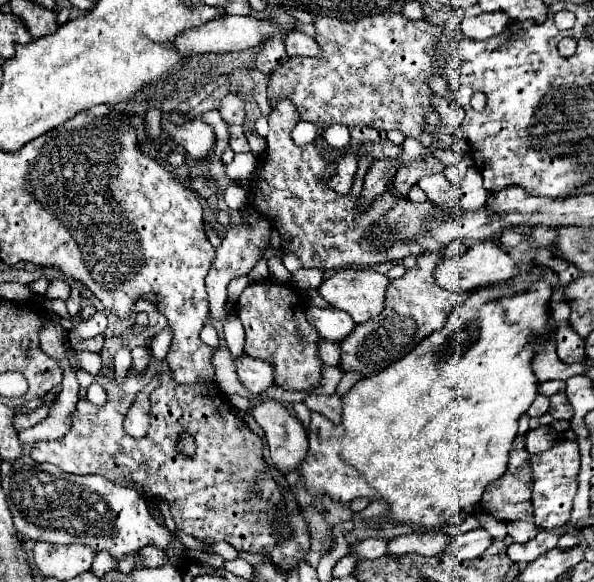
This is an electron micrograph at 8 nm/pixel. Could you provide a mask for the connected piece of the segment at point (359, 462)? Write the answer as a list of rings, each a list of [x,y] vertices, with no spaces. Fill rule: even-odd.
[[[537,282],[527,292],[511,292],[511,294],[503,294],[501,298],[495,298],[495,300],[491,300],[487,296],[479,296],[479,292],[477,292],[471,298],[467,298],[461,306],[457,306],[453,310],[453,314],[445,322],[443,330],[439,330],[439,334],[431,334],[425,340],[427,344],[419,342],[413,348],[413,352],[409,352],[405,358],[397,360],[393,366],[387,366],[387,368],[375,372],[373,376],[367,376],[367,378],[361,378],[359,382],[355,382],[351,386],[351,390],[341,396],[343,414],[341,414],[341,422],[339,424],[333,424],[323,414],[311,412],[309,454],[303,460],[303,464],[301,464],[301,474],[303,474],[305,490],[311,496],[329,496],[335,502],[351,502],[355,498],[369,498],[369,502],[385,500],[389,504],[389,512],[383,514],[381,518],[385,518],[389,522],[395,522],[395,524],[417,524],[417,526],[423,526],[423,528],[441,528],[457,512],[471,514],[477,508],[485,486],[489,482],[501,478],[501,474],[503,474],[503,470],[507,466],[509,446],[511,446],[513,438],[517,436],[519,416],[523,412],[527,412],[527,408],[531,406],[531,402],[537,396],[537,378],[535,378],[535,374],[531,370],[531,358],[545,344],[545,340],[537,342],[537,336],[545,334],[549,330],[547,328],[549,326],[549,322],[547,322],[549,298],[551,298],[551,286],[547,282]]]

